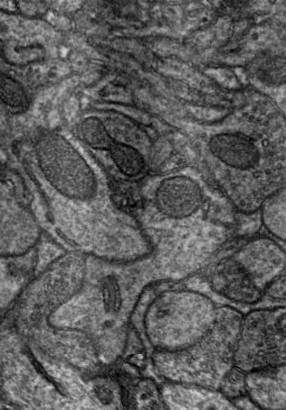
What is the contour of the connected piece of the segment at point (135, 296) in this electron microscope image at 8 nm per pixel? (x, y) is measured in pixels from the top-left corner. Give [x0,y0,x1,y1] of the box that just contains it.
[47,165,237,367]

